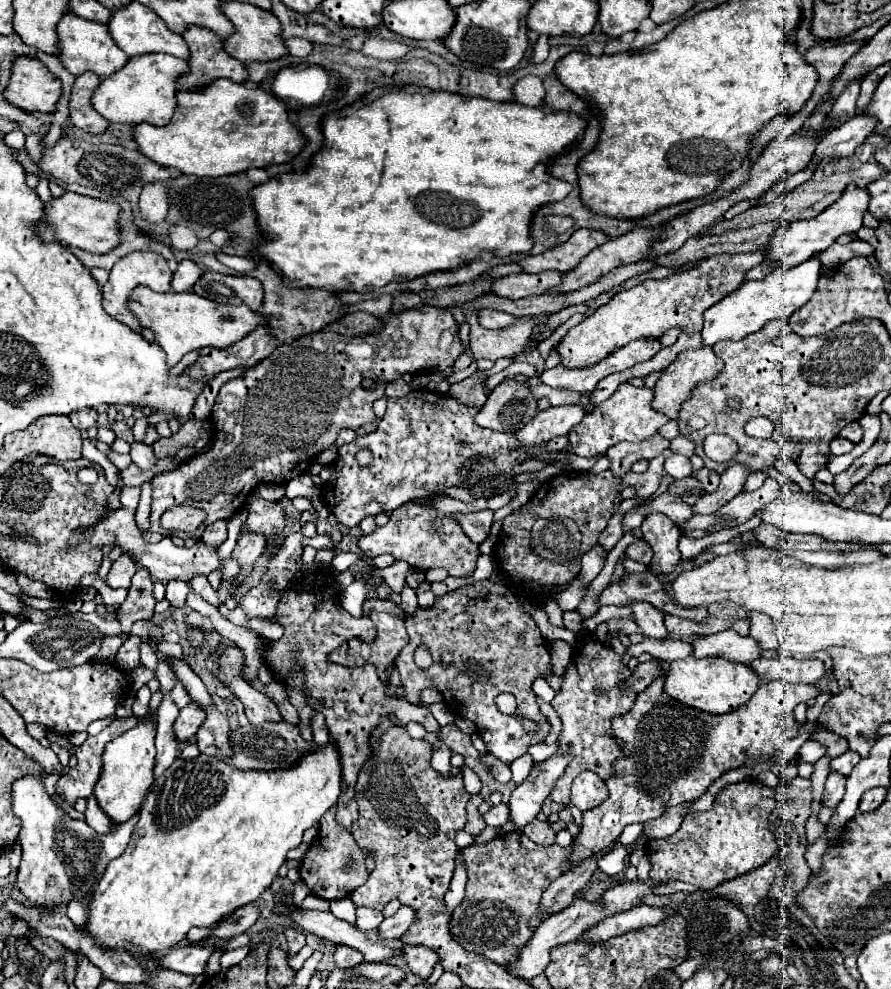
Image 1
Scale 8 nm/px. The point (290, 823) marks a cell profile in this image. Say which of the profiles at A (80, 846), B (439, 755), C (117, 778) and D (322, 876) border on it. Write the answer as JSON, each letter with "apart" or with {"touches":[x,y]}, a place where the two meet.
{"A":{"touches":[122,853]},"B":"apart","C":{"touches":[147,794]},"D":{"touches":[325,813]}}

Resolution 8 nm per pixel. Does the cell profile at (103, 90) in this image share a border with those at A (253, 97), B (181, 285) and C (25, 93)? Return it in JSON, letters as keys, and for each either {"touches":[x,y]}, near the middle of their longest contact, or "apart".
{"A":{"touches":[160,125]},"B":"apart","C":"apart"}

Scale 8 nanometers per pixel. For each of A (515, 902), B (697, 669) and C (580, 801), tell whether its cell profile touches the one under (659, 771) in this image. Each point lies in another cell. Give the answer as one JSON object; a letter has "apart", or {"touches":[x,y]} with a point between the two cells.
{"A":{"touches":[570,858]},"B":{"touches":[702,709]},"C":{"touches":[602,801]}}

